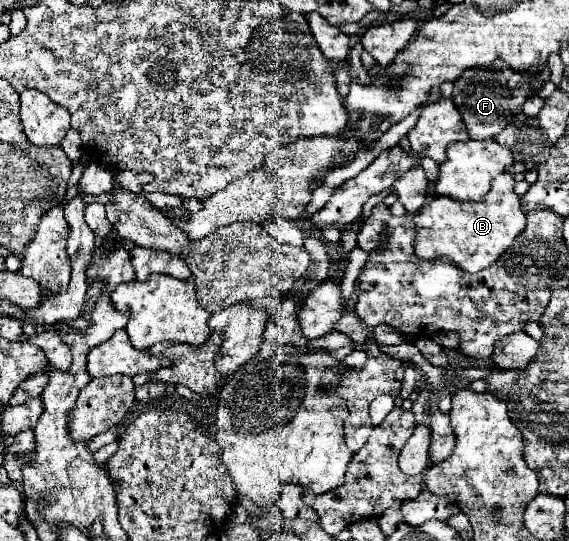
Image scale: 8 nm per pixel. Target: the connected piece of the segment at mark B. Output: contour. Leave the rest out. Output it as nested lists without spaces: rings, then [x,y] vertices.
[[[505,172],[493,182],[489,198],[481,202],[457,202],[445,196],[433,198],[413,218],[417,230],[413,248],[417,258],[447,258],[471,274],[491,266],[503,254],[503,250],[513,246],[517,234],[525,230],[525,214],[519,206],[519,196],[513,192],[513,186],[513,174]]]

